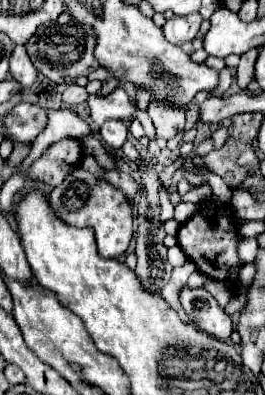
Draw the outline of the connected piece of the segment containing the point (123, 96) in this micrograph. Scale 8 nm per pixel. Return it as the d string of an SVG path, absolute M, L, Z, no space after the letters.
M116 88L110 96L90 96L88 106L92 112L92 120L102 126L106 120L128 120L134 116L136 106L130 102L130 96L124 88Z

